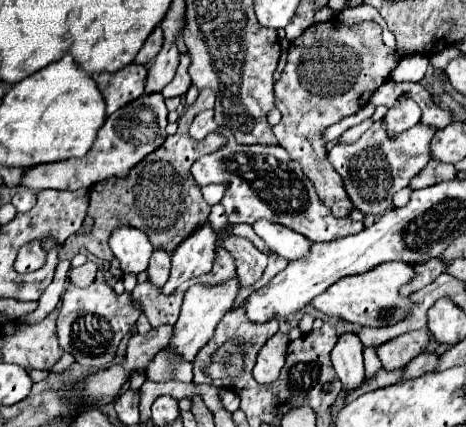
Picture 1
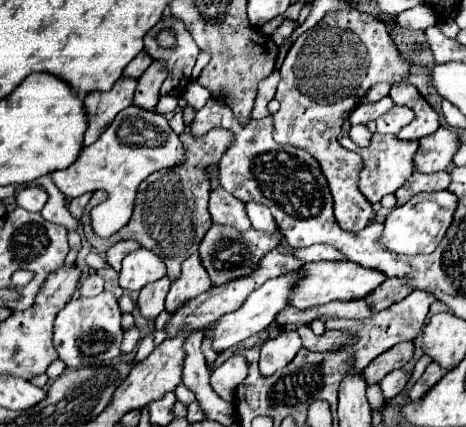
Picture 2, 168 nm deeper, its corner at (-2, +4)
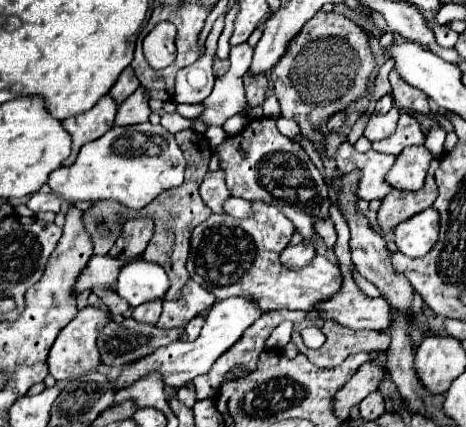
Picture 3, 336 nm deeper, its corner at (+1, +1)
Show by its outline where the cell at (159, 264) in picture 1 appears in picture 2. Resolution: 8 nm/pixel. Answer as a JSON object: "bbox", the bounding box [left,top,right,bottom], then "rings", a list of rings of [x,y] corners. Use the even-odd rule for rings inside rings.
{"bbox":[139,276,171,320],"rings":[[[163,276],[163,278],[159,278],[155,282],[149,282],[147,286],[141,288],[141,292],[139,292],[139,310],[145,318],[153,320],[165,308],[163,302],[165,302],[165,296],[169,292],[169,284],[171,284],[171,280],[167,276]]]}

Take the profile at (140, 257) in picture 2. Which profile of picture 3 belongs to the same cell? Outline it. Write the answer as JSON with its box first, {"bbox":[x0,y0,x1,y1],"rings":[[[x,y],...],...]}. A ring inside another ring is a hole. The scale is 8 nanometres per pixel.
{"bbox":[116,259,170,307],"rings":[[[144,259],[132,261],[126,267],[122,267],[116,285],[116,293],[122,299],[126,299],[132,307],[154,299],[164,299],[168,289],[170,289],[170,281],[164,269]]]}

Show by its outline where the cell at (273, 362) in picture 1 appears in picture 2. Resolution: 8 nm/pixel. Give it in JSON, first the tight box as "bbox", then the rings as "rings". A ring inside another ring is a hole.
{"bbox":[259,330,301,376],"rings":[[[283,330],[277,338],[267,340],[261,346],[259,358],[259,372],[261,376],[271,376],[277,370],[285,368],[301,348],[301,338],[295,330]]]}

